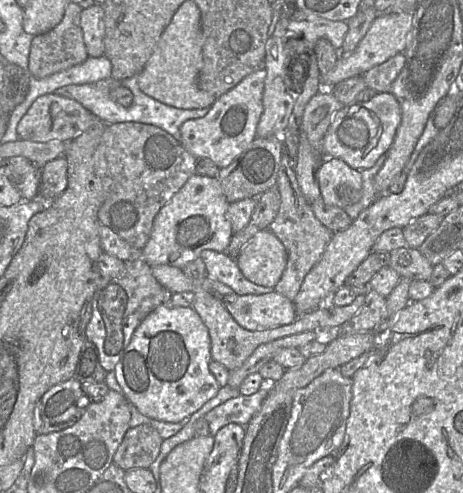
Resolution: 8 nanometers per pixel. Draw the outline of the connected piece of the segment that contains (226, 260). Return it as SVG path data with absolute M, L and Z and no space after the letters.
M204 250L201 252L200 257L205 263L207 277L227 285L238 295L259 295L275 290L275 288L250 282L242 274L236 260L231 258L226 252Z

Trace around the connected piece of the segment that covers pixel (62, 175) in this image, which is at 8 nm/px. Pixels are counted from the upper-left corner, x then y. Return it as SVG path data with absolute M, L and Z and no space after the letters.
M62 155L40 167L40 192L38 198L52 201L62 194L68 185L68 164Z

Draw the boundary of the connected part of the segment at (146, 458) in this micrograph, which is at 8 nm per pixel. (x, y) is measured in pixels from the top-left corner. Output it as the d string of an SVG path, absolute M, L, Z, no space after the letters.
M149 424L130 427L118 447L113 462L124 471L149 469L158 457L163 438Z

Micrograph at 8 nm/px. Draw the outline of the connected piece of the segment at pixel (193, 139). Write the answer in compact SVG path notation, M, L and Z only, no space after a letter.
M266 69L247 75L234 88L217 97L204 117L184 122L181 126L183 147L196 158L211 159L220 169L229 166L257 137L266 76Z

